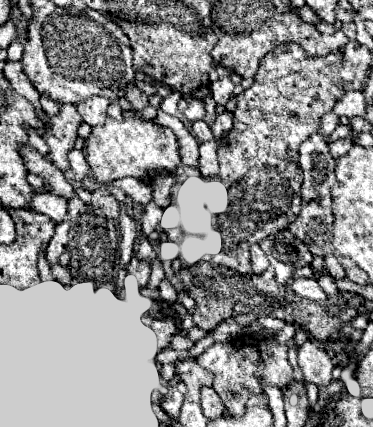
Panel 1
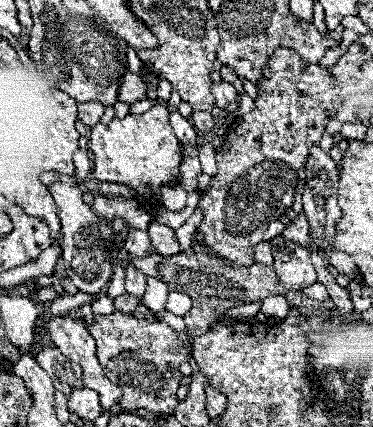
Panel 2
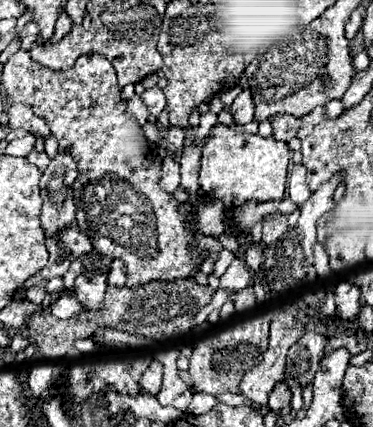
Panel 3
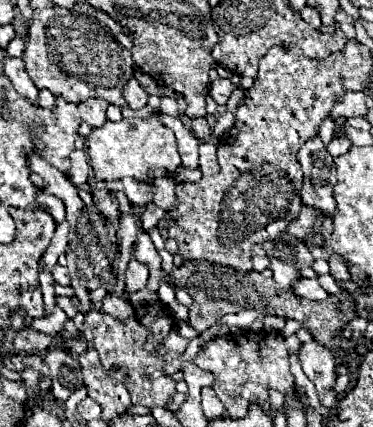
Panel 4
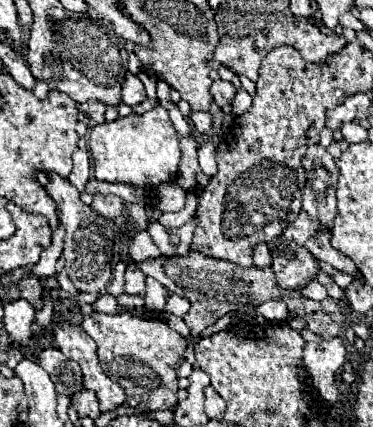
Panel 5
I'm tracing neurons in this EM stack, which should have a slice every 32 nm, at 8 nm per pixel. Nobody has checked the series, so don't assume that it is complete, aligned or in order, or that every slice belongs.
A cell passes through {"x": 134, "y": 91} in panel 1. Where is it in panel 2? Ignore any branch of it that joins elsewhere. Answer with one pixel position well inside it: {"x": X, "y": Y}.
{"x": 131, "y": 90}

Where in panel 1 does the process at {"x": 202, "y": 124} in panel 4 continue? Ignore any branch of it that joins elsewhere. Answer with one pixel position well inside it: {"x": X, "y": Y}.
{"x": 201, "y": 131}

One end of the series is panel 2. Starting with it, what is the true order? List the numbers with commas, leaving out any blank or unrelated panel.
2, 5, 3, 4, 1

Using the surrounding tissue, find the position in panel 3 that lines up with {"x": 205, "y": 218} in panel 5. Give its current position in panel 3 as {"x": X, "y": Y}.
{"x": 173, "y": 237}

